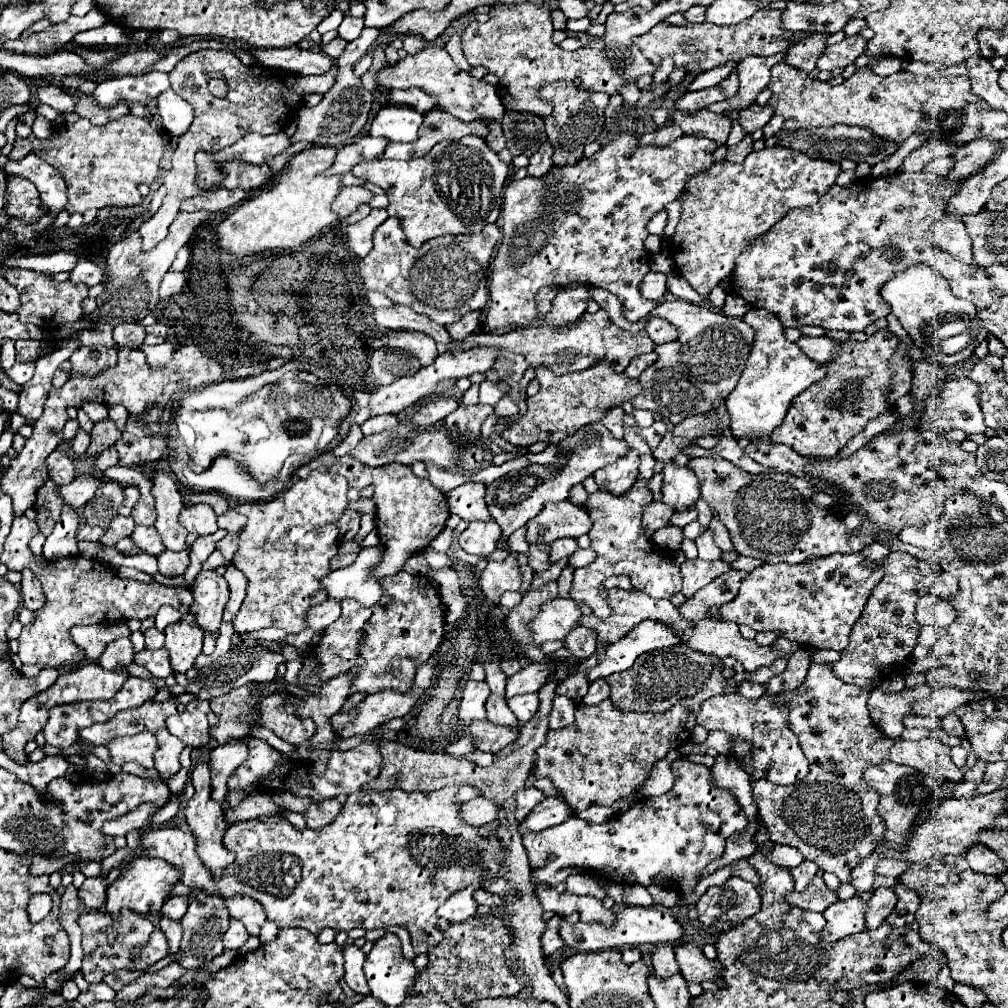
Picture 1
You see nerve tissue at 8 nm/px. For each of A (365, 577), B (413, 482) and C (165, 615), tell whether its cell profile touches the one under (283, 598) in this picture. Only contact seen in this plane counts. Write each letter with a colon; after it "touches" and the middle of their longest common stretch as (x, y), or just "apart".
A: touches (322, 584)
B: touches (331, 472)
C: apart

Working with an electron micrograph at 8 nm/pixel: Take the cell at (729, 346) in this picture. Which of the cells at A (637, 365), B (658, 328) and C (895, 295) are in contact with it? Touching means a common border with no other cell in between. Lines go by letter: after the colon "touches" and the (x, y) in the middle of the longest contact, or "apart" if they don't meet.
A: touches (650, 365)
B: touches (670, 323)
C: apart

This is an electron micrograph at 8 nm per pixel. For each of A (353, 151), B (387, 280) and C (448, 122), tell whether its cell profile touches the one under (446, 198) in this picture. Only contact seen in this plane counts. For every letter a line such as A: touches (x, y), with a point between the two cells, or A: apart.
A: touches (364, 161)
B: touches (436, 236)
C: touches (433, 147)

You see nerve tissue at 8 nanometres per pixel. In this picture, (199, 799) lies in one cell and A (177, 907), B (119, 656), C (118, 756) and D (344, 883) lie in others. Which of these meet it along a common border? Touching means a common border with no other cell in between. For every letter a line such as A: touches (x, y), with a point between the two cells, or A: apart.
A: apart
B: apart
C: apart
D: touches (222, 845)

